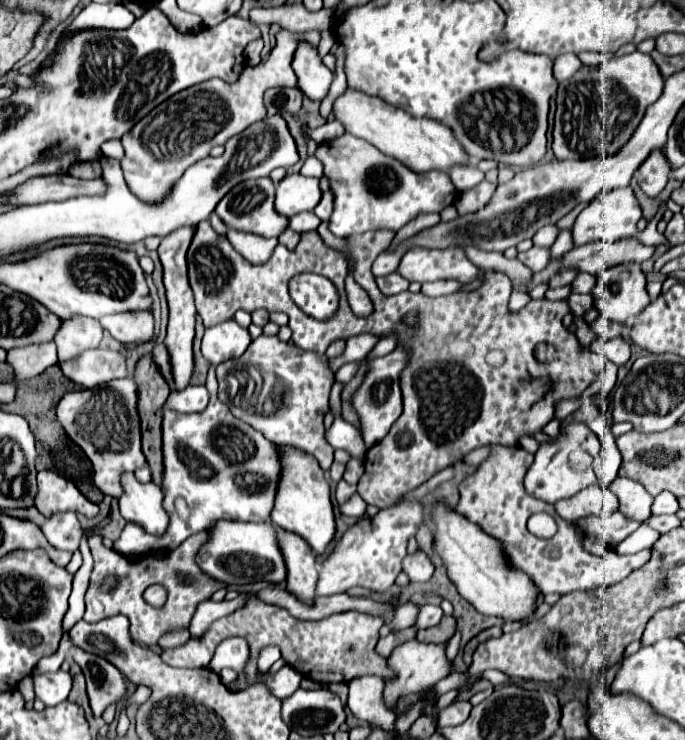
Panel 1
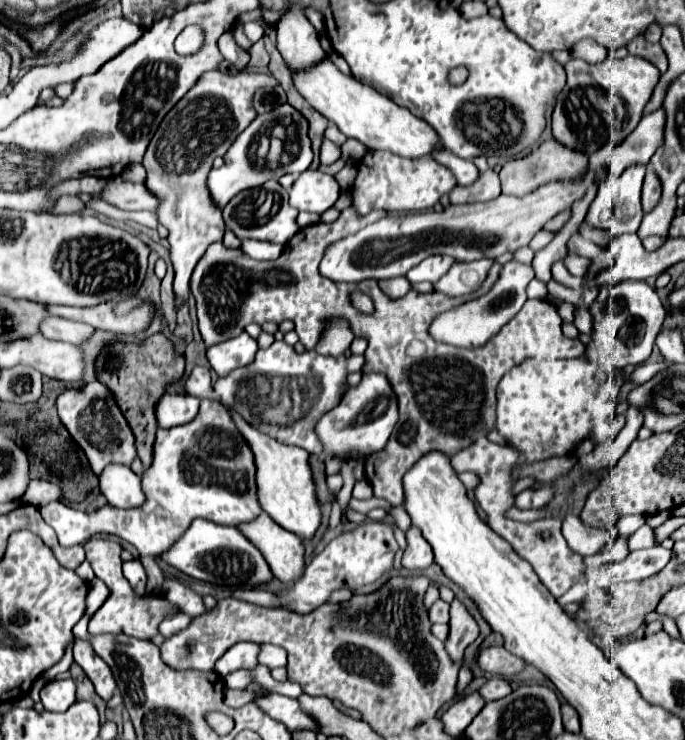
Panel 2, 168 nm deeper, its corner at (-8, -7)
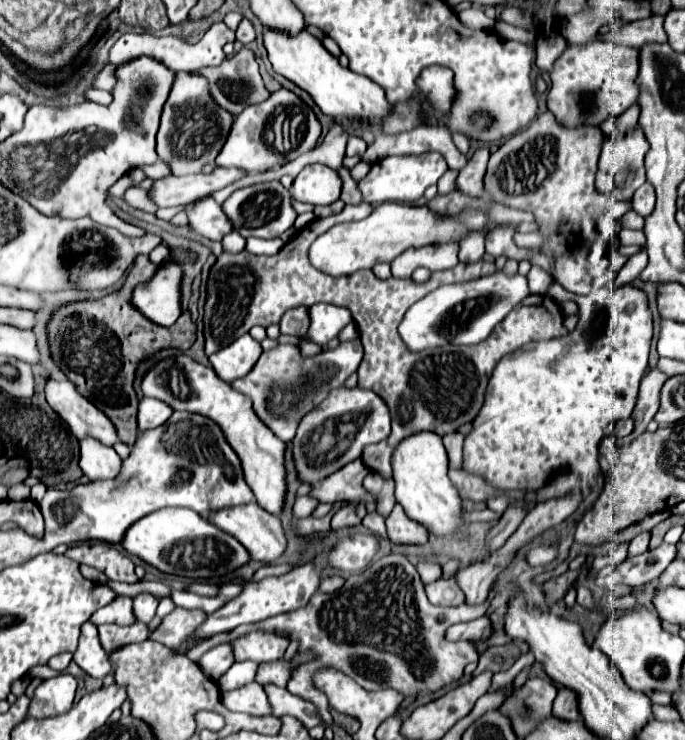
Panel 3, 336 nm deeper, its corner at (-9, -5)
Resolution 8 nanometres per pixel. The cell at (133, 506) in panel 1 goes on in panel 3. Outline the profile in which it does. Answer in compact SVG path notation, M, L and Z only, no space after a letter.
M96 439L80 441L80 467L92 481L116 479L122 471L122 459L112 447L96 443Z

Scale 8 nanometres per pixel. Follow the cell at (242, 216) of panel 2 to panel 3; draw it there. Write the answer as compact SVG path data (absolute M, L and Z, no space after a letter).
M264 181L238 189L222 203L222 209L242 237L264 237L264 239L280 237L294 225L298 217L298 213L292 207L292 195L280 181Z

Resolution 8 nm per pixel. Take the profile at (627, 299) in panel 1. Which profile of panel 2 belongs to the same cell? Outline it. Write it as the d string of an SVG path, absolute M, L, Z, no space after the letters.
M623 281L617 285L601 287L597 299L591 305L593 329L589 333L591 341L585 345L585 353L575 359L525 359L523 365L513 367L497 385L497 417L495 429L507 439L507 445L525 453L529 461L543 461L557 455L567 455L577 449L589 435L597 421L607 419L615 413L617 399L611 399L609 371L627 365L641 365L653 349L655 337L663 327L665 309L655 293L645 281Z

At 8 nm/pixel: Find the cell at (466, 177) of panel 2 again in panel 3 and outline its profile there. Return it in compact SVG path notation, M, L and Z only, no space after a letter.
M418 125L396 135L376 135L362 159L374 163L390 155L424 155L428 151L438 151L446 159L448 167L454 171L460 171L468 163L468 157L456 149L450 131L446 131L444 127L428 125Z

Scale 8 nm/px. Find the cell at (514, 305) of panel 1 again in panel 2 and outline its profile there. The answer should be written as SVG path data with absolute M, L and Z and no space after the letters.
M515 259L505 263L501 267L499 279L493 283L493 287L485 295L481 295L477 299L471 299L467 303L461 303L461 305L453 307L445 313L439 313L429 325L429 335L435 341L455 345L455 347L465 347L465 349L477 349L477 347L485 345L523 307L523 303L527 301L525 287L529 285L529 281L533 277L535 277L535 273L533 273L531 265L517 263Z

